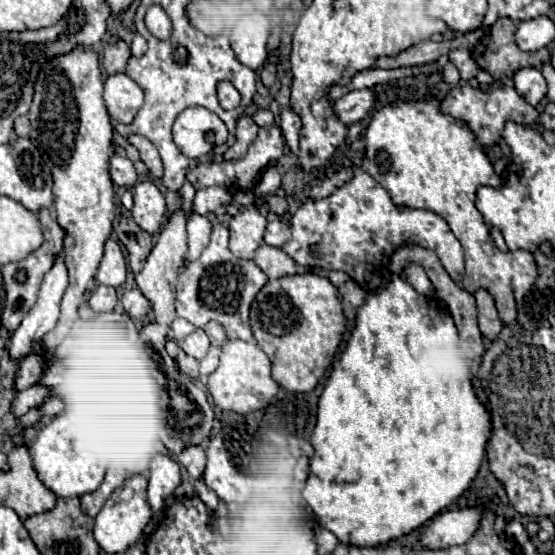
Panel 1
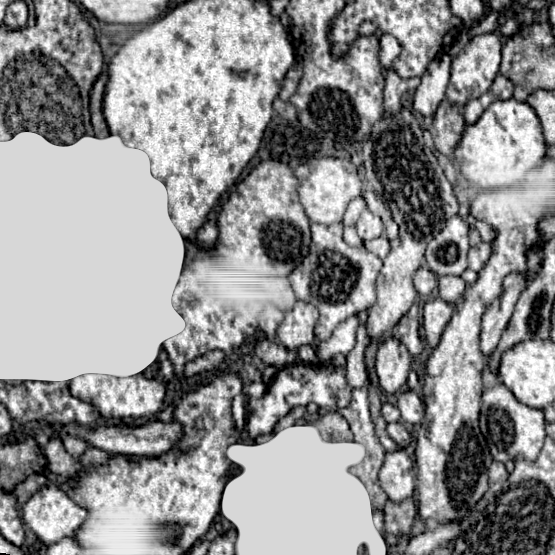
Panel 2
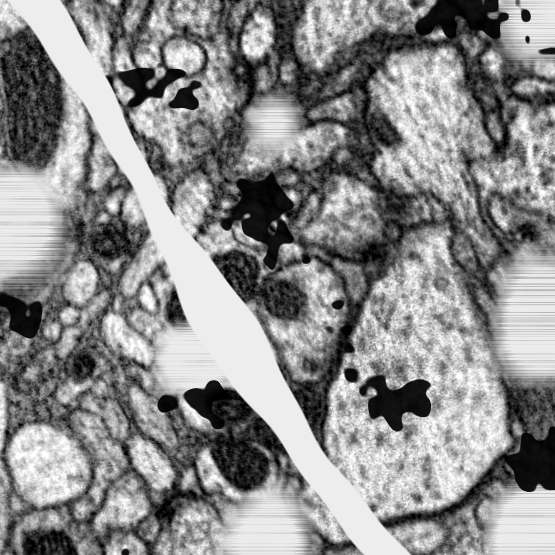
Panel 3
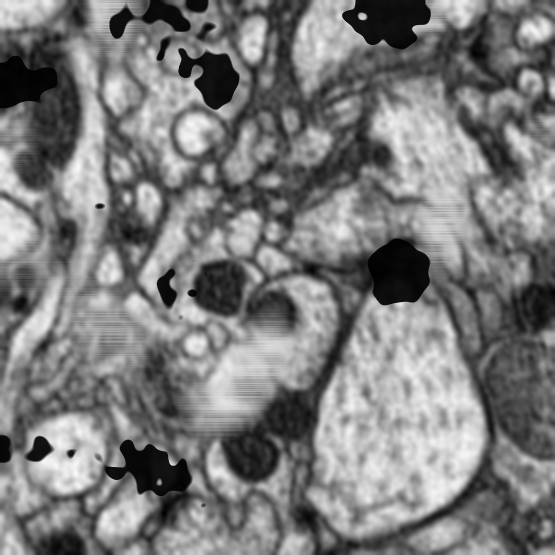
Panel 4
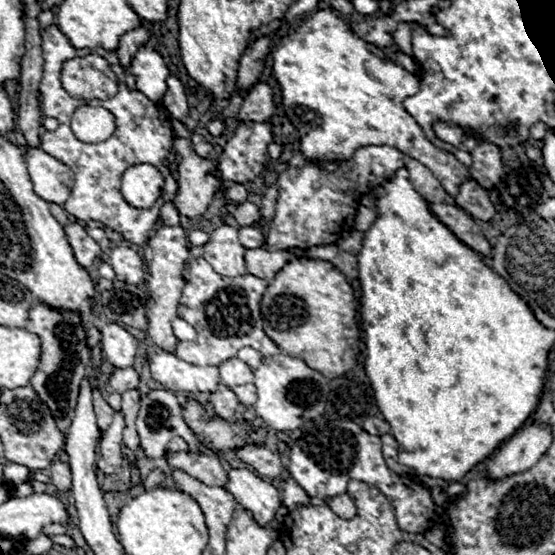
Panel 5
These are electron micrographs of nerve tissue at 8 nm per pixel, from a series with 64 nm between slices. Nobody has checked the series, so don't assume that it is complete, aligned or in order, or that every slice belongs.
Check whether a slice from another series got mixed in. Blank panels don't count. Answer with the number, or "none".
none

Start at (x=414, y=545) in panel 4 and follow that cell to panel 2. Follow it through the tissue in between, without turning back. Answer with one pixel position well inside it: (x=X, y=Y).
(x=128, y=6)

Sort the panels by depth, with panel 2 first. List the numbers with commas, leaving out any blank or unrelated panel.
2, 1, 4, 5, 3

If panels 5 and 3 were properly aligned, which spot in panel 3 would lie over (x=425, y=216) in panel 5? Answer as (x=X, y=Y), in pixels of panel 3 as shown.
(x=450, y=278)

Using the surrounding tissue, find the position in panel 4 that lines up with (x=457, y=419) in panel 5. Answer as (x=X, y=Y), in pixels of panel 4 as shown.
(x=376, y=484)

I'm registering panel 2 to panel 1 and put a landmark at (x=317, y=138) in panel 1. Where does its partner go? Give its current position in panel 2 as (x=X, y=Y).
(x=214, y=408)

